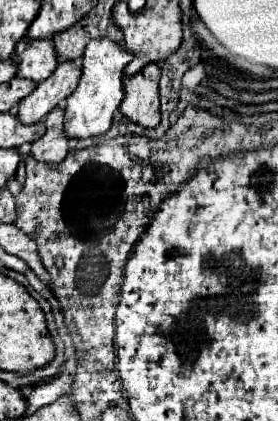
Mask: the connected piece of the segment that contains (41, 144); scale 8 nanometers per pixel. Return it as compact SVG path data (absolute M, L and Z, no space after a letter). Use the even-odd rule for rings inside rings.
M52 109L46 117L46 133L30 145L30 155L42 163L60 163L68 155L68 139L62 135L64 111Z

